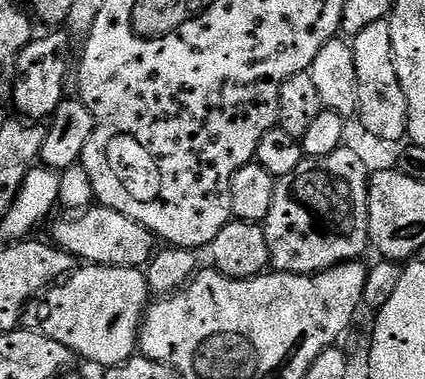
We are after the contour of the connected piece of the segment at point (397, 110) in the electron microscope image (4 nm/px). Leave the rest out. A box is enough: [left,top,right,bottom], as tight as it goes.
[352,20,408,140]

